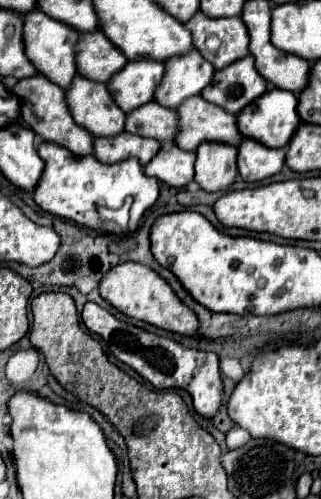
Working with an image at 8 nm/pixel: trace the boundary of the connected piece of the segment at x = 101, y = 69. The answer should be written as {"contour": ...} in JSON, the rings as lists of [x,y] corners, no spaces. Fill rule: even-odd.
{"contour":[[[102,31],[80,33],[76,43],[76,67],[86,79],[106,83],[126,63],[126,57]]]}

